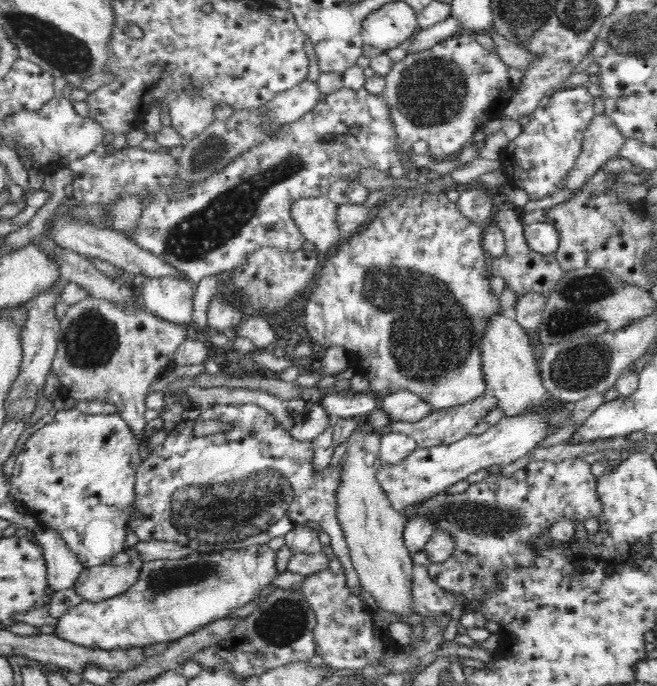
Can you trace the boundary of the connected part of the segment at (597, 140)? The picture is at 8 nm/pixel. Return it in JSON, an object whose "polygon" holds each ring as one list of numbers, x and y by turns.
{"polygon":[[595,114,587,131,583,134,581,151,576,157,573,169,561,178,562,190,580,190,600,166,617,158,624,146,624,136,603,114]]}

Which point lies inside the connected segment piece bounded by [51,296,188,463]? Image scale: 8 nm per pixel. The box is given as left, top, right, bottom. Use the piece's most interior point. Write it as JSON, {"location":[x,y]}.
{"location":[105,355]}

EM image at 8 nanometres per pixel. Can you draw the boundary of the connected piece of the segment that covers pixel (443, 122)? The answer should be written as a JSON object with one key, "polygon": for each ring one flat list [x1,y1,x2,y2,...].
{"polygon":[[454,35,442,40,429,49,406,55,401,61,393,63,386,81,382,97,389,108,392,128,395,130,397,144,403,151,413,151,412,144,425,140,433,160,446,160,472,142,472,136,480,131,490,120,496,120,513,98,513,85,508,76,509,66,496,52,488,51,471,35]]}

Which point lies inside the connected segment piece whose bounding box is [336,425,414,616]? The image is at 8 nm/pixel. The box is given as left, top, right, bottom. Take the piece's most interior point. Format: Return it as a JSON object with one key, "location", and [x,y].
{"location":[373,530]}

